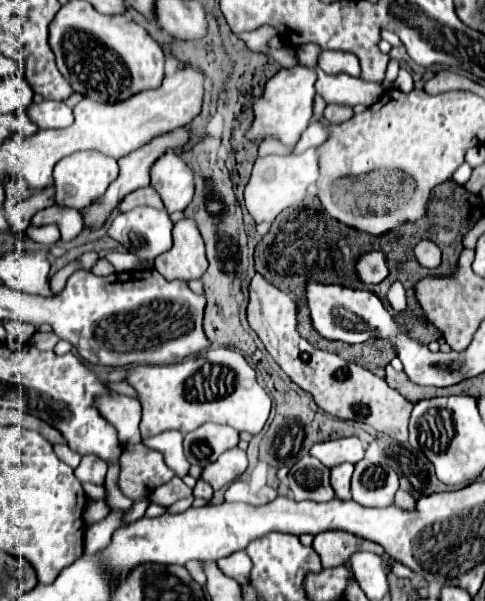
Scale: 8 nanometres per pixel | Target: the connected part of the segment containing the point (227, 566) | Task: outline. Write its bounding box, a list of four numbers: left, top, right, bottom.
[217,551,251,583]

